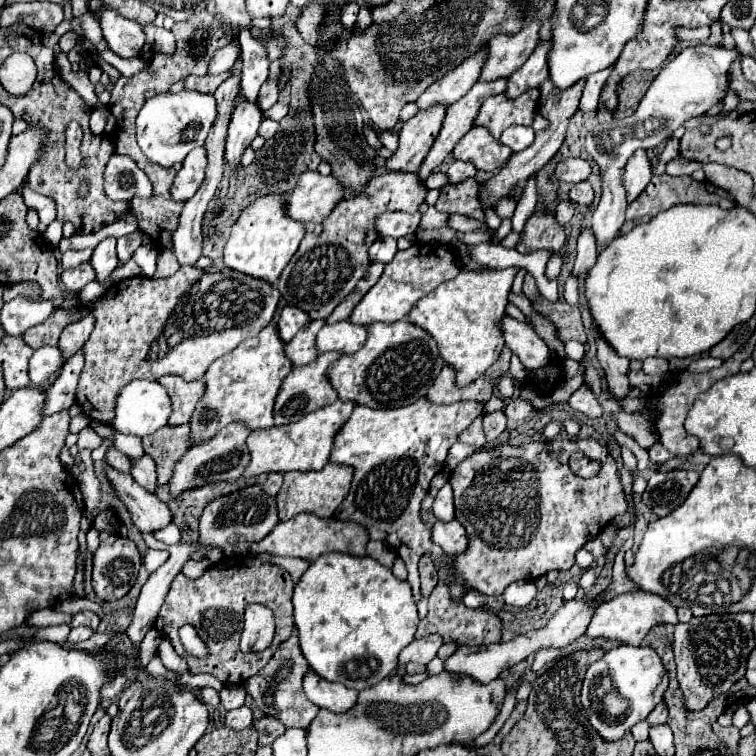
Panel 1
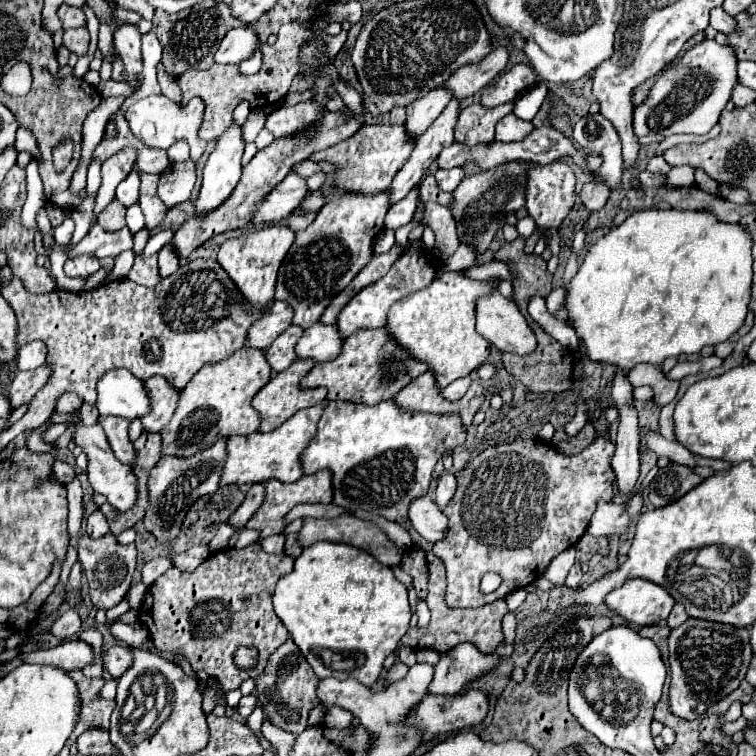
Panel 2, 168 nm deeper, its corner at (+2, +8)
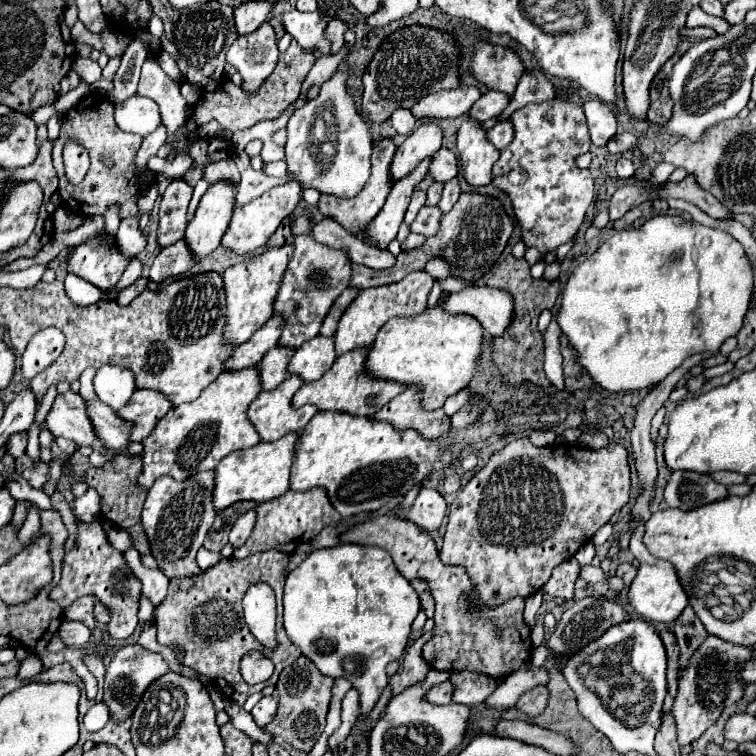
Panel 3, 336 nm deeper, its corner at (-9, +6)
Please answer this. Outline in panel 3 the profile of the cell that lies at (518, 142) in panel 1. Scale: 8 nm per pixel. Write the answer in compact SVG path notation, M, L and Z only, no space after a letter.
M502 121L498 123L496 127L492 127L488 131L488 139L498 147L498 149L506 149L512 139L514 139L514 133L512 133L512 121Z

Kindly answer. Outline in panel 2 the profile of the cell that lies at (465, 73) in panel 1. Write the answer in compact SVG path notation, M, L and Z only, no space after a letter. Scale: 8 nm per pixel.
M437 87L427 95L423 95L421 99L407 105L407 119L405 119L407 137L413 141L419 139L427 131L427 127L441 115L441 111L447 107L449 101L451 101L449 91Z

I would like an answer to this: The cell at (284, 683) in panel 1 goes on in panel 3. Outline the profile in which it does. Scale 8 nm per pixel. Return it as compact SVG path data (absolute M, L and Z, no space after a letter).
M300 655L292 665L288 665L276 683L278 693L278 713L270 725L264 729L268 733L280 735L284 741L288 741L294 749L306 753L314 747L316 739L324 731L326 725L326 713L330 703L330 689L332 689L332 677L326 677L320 673L320 669L304 655Z

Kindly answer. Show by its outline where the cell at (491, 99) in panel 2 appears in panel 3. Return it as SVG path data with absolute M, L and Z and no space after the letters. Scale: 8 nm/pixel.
M488 91L480 97L480 101L476 101L476 105L472 105L470 109L470 117L476 117L478 121L488 121L490 117L500 115L510 103L510 97L506 93L500 91Z

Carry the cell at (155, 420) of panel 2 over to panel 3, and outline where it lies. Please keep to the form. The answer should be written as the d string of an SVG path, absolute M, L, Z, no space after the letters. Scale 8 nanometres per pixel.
M138 389L132 395L132 405L128 405L128 409L120 409L118 415L136 423L130 441L142 441L152 433L152 429L170 409L174 409L174 405L166 395L154 389Z

